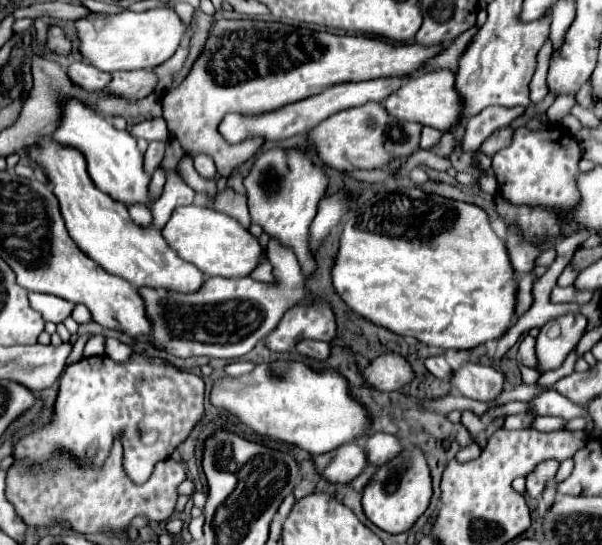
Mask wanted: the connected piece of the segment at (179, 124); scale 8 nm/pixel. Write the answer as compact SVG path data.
M216 18L212 26L212 36L208 40L206 50L202 56L196 60L192 72L186 76L186 80L170 90L164 98L164 120L168 122L170 134L178 136L180 144L184 150L194 150L194 152L206 152L214 158L218 174L228 176L236 166L246 162L256 150L264 144L260 138L246 140L242 144L230 146L224 142L224 138L218 134L218 124L224 118L224 114L230 112L240 112L240 114L264 114L270 110L276 110L280 106L286 106L290 102L304 100L312 94L320 94L322 90L342 84L342 82L362 82L362 80L372 80L372 78L392 78L400 74L416 74L428 58L434 58L440 50L444 50L444 44L436 46L422 46L422 44L388 44L378 38L370 36L336 36L330 32L314 32L308 28L296 28L296 26L286 26L280 22L256 22L256 20L222 20Z

